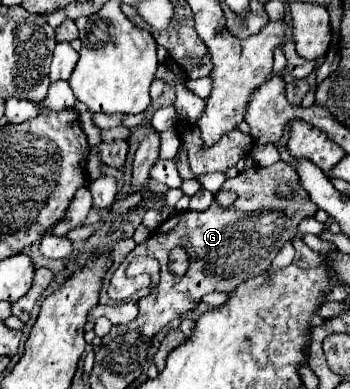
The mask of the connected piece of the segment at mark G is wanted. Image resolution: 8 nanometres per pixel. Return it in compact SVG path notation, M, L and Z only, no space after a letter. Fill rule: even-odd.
M276 162L268 168L252 168L236 178L224 182L224 188L238 192L238 200L232 208L222 210L216 202L206 212L178 212L170 218L170 224L162 224L154 236L146 240L146 244L136 246L120 268L114 274L126 274L126 266L134 256L154 256L160 262L160 284L156 294L148 294L140 298L138 318L128 325L114 325L110 332L102 338L102 344L110 344L118 334L128 330L140 330L144 338L156 336L170 320L178 318L180 314L194 310L200 298L208 292L234 292L240 284L262 276L268 272L270 262L282 250L284 242L294 240L296 228L300 220L310 218L316 214L316 204L308 200L304 188L300 188L298 180L294 178L294 168L286 162ZM290 184L292 196L280 198L278 186ZM174 246L184 246L190 254L190 268L186 276L176 278L168 272L168 252Z

